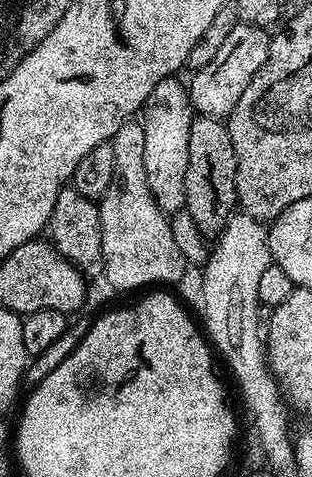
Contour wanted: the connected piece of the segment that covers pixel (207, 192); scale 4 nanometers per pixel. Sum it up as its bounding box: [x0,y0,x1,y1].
[184,116,238,239]

